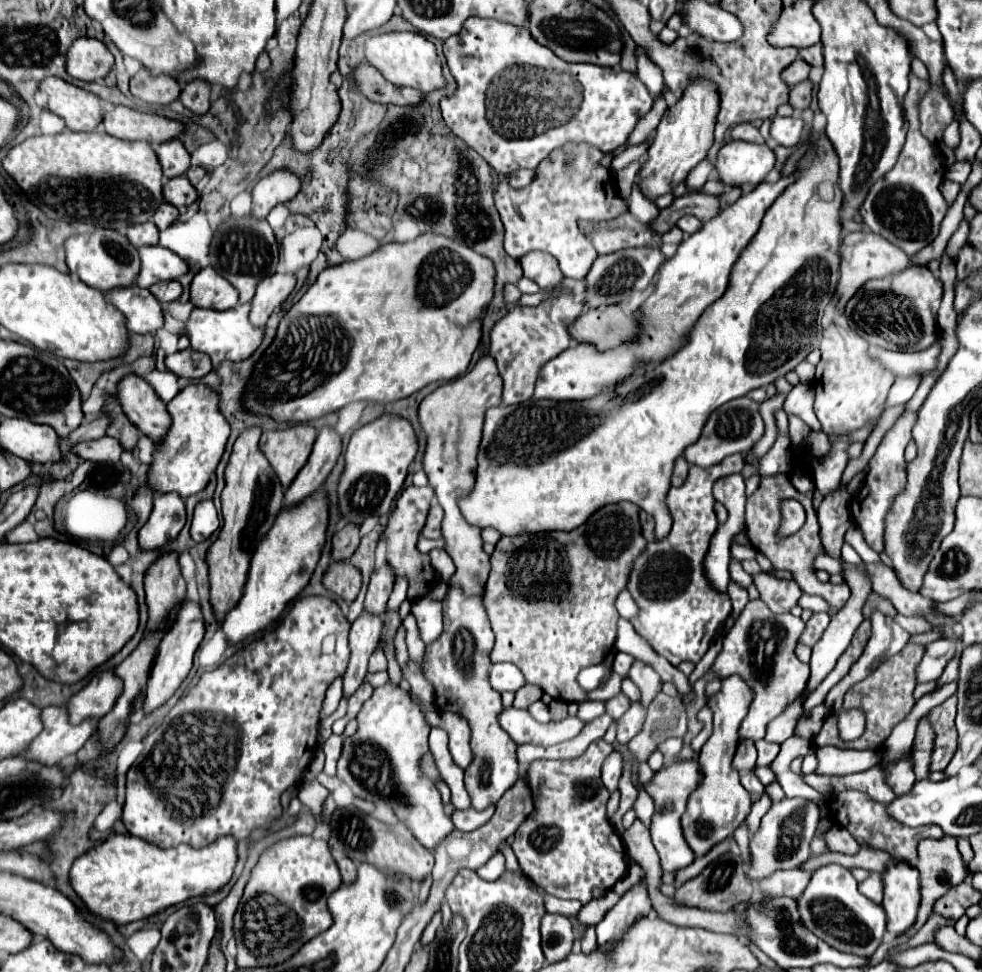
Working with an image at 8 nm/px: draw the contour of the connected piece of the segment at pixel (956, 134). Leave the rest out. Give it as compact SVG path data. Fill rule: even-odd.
M952 121L948 125L948 129L944 131L944 143L950 145L950 148L956 148L960 143L960 131L958 131L958 121Z

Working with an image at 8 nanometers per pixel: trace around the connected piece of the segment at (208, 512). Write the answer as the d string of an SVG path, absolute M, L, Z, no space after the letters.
M202 501L196 505L194 509L194 519L192 519L192 525L190 525L190 535L196 543L200 541L206 541L220 525L220 519L218 519L218 513L216 513L216 507L212 501Z

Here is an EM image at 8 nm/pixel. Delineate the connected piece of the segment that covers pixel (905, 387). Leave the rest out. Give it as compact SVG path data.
M914 375L914 377L898 377L896 383L894 383L892 389L890 389L888 407L900 405L900 403L908 401L908 399L916 393L918 385L920 385L920 377L918 377L918 375Z

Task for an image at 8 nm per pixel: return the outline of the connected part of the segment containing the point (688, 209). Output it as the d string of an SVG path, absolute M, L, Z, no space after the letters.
M690 193L684 197L678 197L672 207L662 209L662 215L658 217L658 223L652 223L654 231L658 231L660 235L670 231L676 221L684 215L694 215L698 219L712 219L716 217L720 211L720 195L706 195L706 193Z

